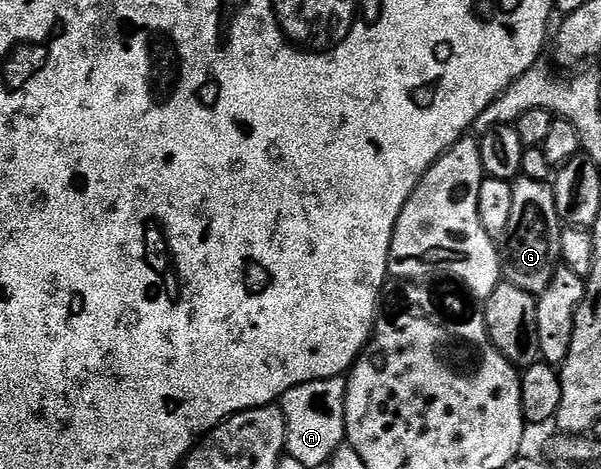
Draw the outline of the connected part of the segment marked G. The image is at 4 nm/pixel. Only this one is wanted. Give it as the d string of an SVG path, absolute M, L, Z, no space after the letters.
M519 177L512 183L512 218L500 247L502 278L535 297L542 295L562 263L563 221L558 216L554 188L547 181Z

